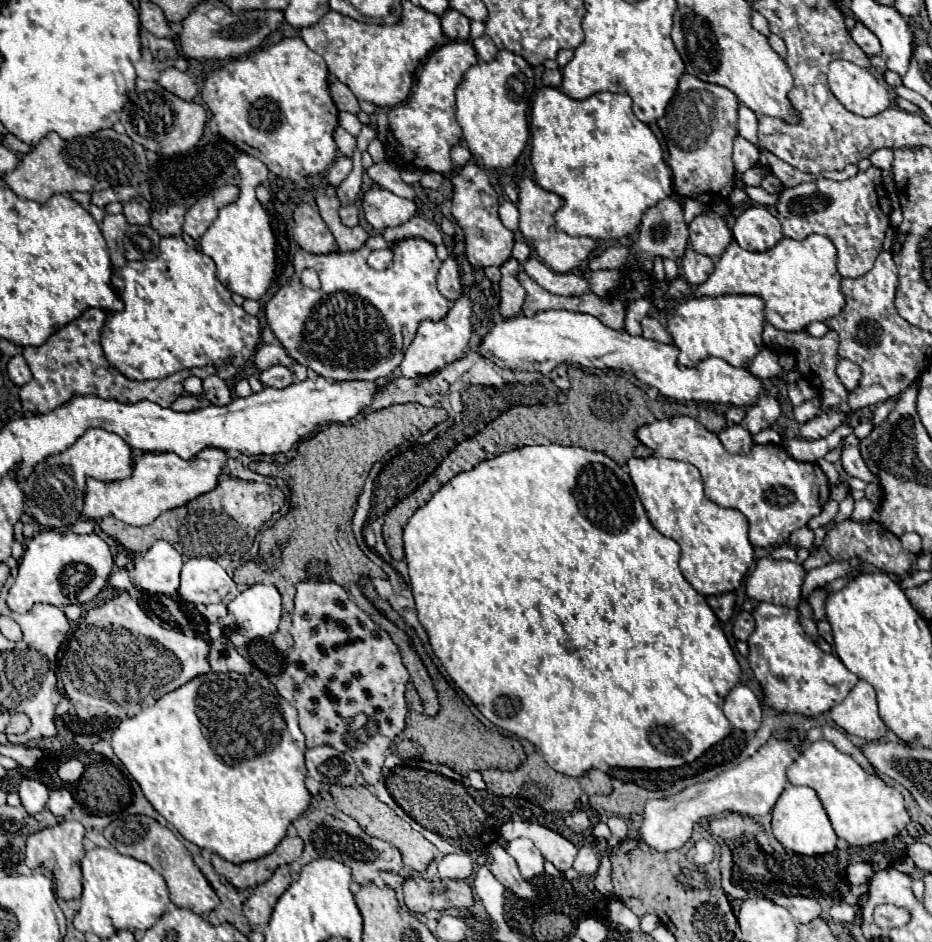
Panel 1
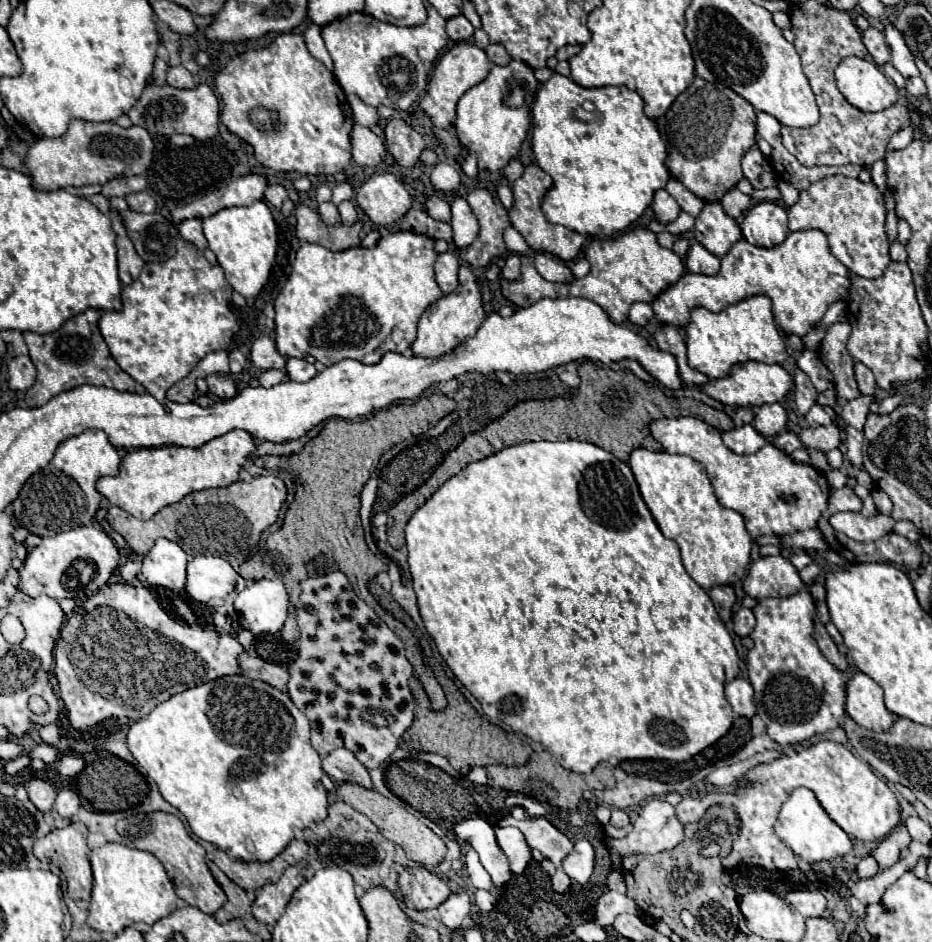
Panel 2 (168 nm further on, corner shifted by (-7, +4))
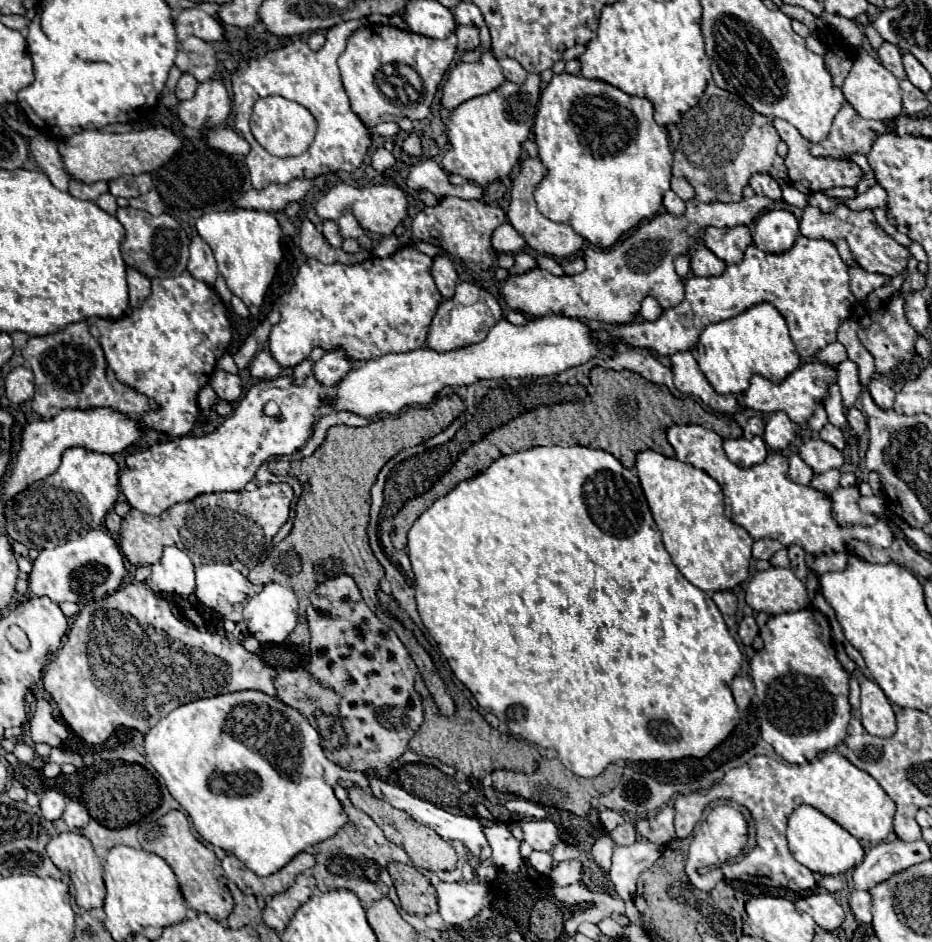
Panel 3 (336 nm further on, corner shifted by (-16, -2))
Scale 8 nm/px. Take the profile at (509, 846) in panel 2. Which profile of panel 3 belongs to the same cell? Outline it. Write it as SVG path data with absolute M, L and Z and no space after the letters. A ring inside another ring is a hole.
M492 824L484 828L484 836L492 848L494 864L506 872L518 872L524 858L518 852L520 842L512 836L512 832L504 824Z

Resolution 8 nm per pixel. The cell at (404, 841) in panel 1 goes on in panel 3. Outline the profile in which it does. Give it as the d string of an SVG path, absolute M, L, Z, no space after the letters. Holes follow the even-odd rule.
M352 786L352 788L348 790L348 796L350 796L350 800L352 800L352 804L354 804L356 808L364 810L364 812L380 826L380 830L384 832L384 836L386 836L390 842L394 842L396 846L400 846L400 848L406 850L406 854L410 856L410 860L412 860L412 864L414 864L416 868L426 868L426 870L430 870L430 872L454 870L454 868L456 868L458 856L456 856L452 844L446 842L442 836L438 836L432 828L416 822L416 820L414 820L412 816L408 816L404 810L396 810L396 808L390 806L388 802L380 802L380 798L376 798L374 794L370 794L370 792L366 792L366 790L358 788L358 786Z

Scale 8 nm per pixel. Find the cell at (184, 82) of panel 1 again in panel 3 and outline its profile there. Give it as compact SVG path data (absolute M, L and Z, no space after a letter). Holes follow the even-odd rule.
M182 74L182 78L178 80L178 86L176 86L176 96L178 100L188 100L194 96L198 88L198 82L196 78L192 78L192 74Z

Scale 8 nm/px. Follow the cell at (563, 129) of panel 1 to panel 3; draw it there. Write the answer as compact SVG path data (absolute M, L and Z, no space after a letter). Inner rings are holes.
M568 72L554 74L552 80L544 86L544 90L540 94L540 106L538 106L536 122L534 122L534 142L538 146L538 158L542 160L542 164L546 168L546 176L542 178L542 182L534 190L534 198L536 198L538 210L546 218L550 218L552 222L566 222L566 224L570 224L576 234L580 234L584 240L588 240L588 242L592 242L594 246L600 246L600 248L610 248L624 232L632 230L642 220L652 218L658 212L660 204L662 204L664 192L670 188L670 178L672 178L672 172L670 172L670 168L672 168L672 152L670 152L670 146L668 146L668 130L654 122L652 112L654 112L654 108L652 108L650 100L638 98L638 96L630 96L630 94L622 92L620 88L608 84L608 82L590 80L590 78L574 76L574 74L568 74Z

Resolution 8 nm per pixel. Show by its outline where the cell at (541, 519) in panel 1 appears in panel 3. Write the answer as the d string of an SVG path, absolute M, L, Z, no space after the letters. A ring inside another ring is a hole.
M548 446L548 448L530 448L530 450L520 450L508 456L500 456L496 462L492 462L490 468L486 468L482 474L476 474L468 480L462 480L452 492L448 492L446 496L438 498L424 514L420 514L420 518L412 524L410 532L408 532L408 556L412 562L412 570L414 570L414 578L416 578L416 602L418 602L418 610L420 610L420 618L422 624L426 626L426 630L430 632L430 636L436 640L438 648L442 650L442 654L446 656L452 672L456 674L456 678L472 692L472 696L476 698L478 706L492 712L502 724L508 726L508 730L512 734L518 734L522 738L526 738L528 742L534 742L542 748L552 748L558 752L560 762L574 772L576 776L584 776L584 778L592 778L598 776L610 762L618 762L618 760L626 760L626 762L640 762L640 760L680 760L686 756L694 756L694 758L704 758L710 750L714 750L732 730L734 726L740 722L740 710L732 698L732 690L730 690L730 682L732 678L740 672L740 664L742 664L742 652L736 644L736 640L730 636L724 618L720 614L720 610L716 608L716 604L712 602L712 598L696 588L694 584L690 584L680 570L672 564L670 554L666 552L664 544L662 544L662 534L650 514L650 508L646 504L644 492L640 488L638 476L634 474L634 470L624 468L612 454L604 452L604 450L594 450L594 448L586 448L586 446Z

